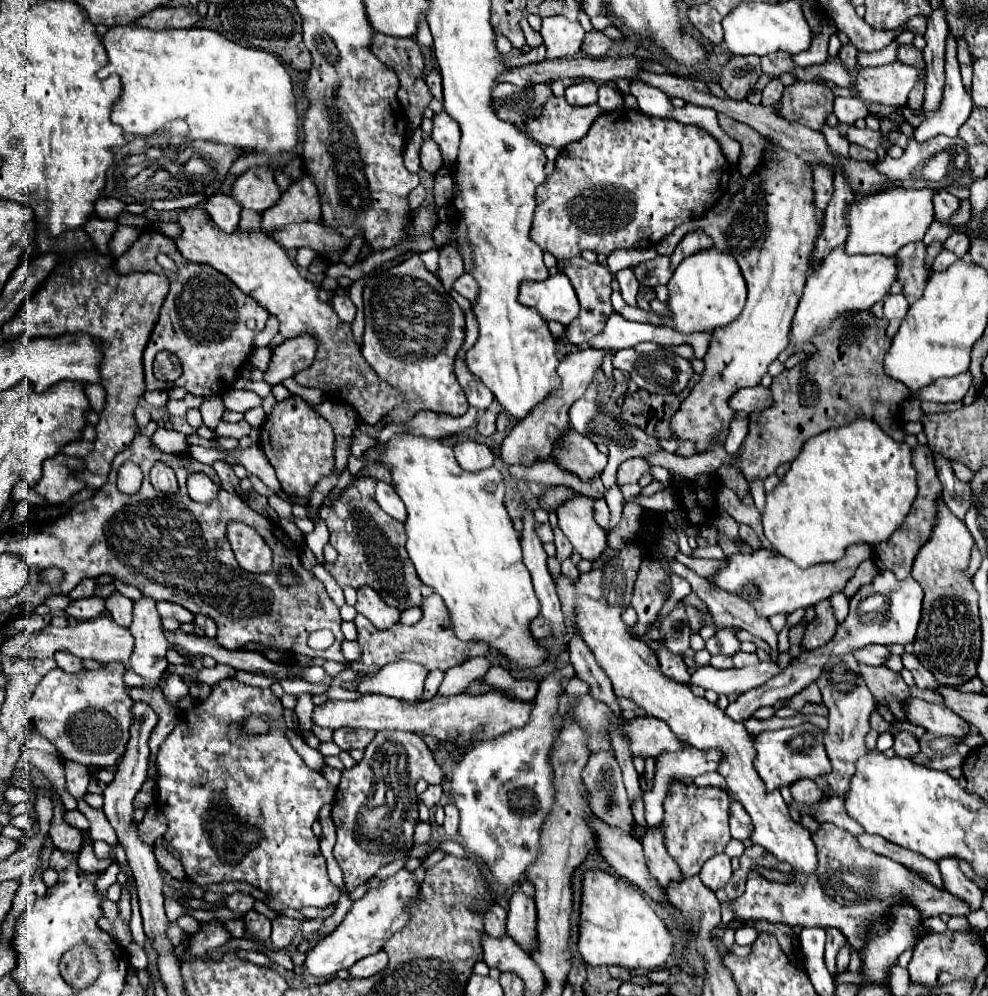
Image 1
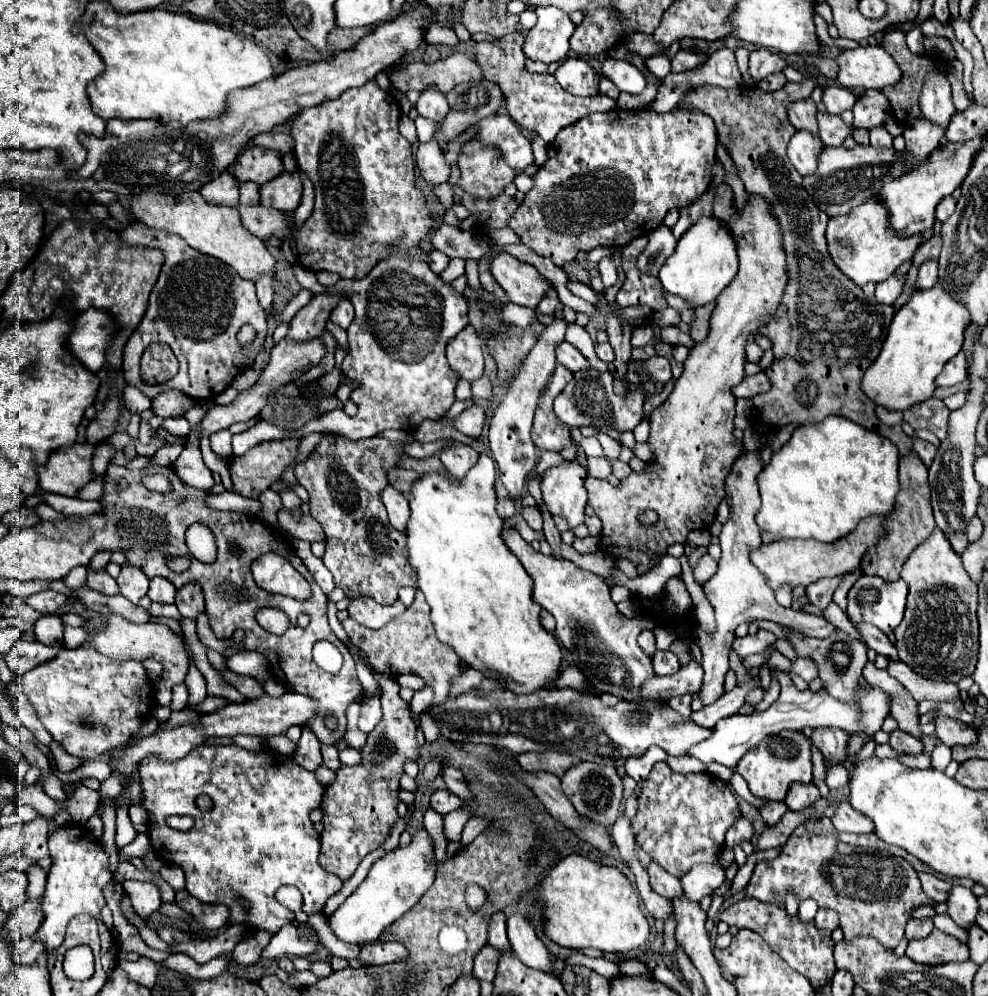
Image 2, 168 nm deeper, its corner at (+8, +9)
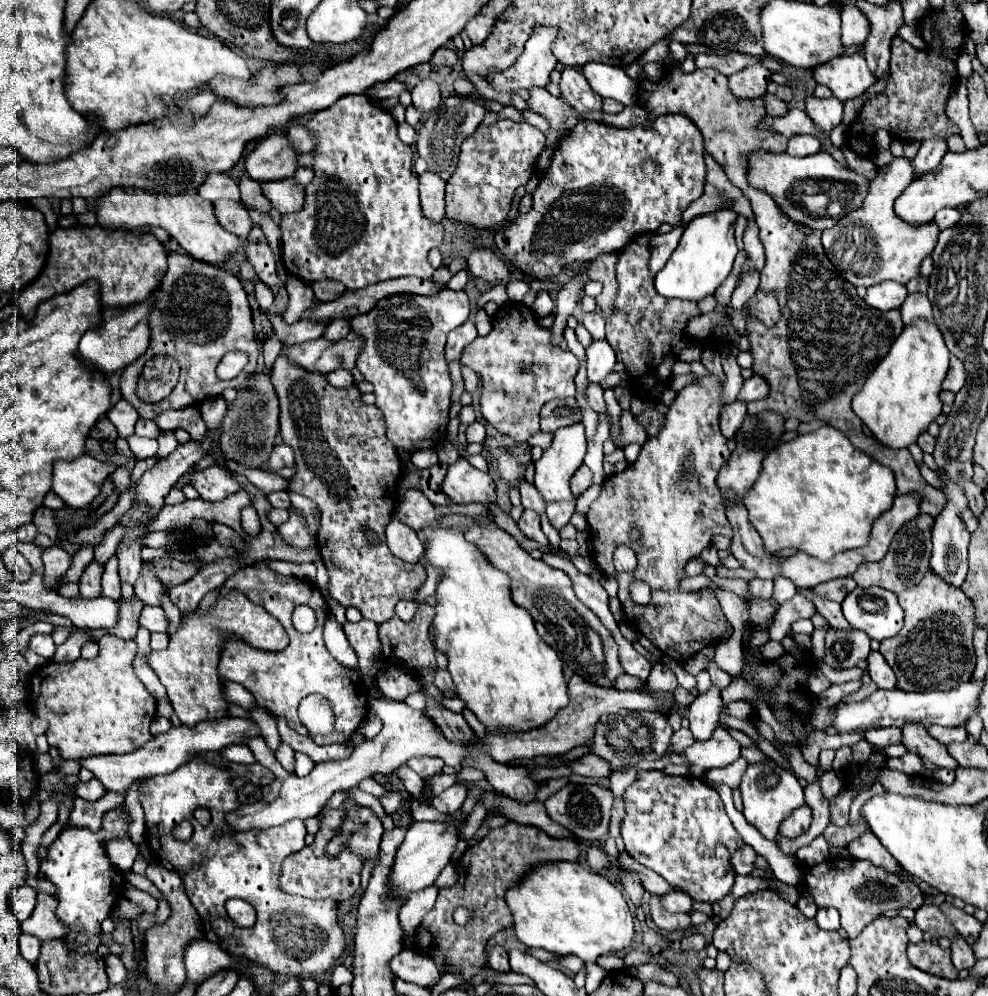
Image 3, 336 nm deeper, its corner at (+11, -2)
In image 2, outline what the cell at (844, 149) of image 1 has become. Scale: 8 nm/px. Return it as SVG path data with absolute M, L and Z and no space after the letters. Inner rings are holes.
M811 99L795 101L789 107L787 113L789 113L789 121L793 123L795 129L807 129L815 137L819 137L819 133L817 133L817 107L815 107L815 103Z

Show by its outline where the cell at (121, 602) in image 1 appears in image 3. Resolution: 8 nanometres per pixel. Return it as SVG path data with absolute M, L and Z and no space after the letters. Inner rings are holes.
M92 560L86 570L82 572L80 576L80 596L82 598L96 598L100 596L100 578L102 578L102 572L104 572L104 564Z

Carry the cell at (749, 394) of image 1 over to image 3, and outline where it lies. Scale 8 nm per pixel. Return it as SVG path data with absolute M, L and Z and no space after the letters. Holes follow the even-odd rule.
M754 374L752 378L744 380L742 390L740 390L740 394L738 394L738 400L744 400L744 402L752 402L752 400L764 400L764 398L768 396L768 392L770 392L768 382L766 382L762 376Z

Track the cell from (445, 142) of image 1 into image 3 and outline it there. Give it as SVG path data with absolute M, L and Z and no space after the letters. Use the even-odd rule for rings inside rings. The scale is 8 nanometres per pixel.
M430 78L420 80L410 92L412 92L414 106L418 110L422 110L424 116L438 110L438 106L440 106L440 88L438 88L438 84L434 80L430 80Z

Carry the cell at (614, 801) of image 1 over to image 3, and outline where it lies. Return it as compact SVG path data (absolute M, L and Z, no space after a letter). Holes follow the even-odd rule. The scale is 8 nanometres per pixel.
M566 784L562 790L558 790L556 794L552 794L544 806L548 816L564 826L566 830L570 830L578 840L582 842L598 842L600 838L604 838L608 834L608 822L610 822L610 810L612 810L612 794L608 788L602 788L598 784Z

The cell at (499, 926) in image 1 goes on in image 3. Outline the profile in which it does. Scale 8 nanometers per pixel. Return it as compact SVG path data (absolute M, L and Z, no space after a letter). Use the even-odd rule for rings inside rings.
M502 946L492 948L490 958L488 958L488 964L490 964L490 968L494 968L496 972L508 972L508 970L510 970L510 966L508 966L508 954L506 954L506 950L504 950Z

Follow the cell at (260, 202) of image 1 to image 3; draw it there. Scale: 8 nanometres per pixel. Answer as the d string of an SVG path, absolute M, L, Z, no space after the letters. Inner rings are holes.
M286 134L260 138L254 152L246 158L246 172L258 182L290 178L296 168L298 152Z

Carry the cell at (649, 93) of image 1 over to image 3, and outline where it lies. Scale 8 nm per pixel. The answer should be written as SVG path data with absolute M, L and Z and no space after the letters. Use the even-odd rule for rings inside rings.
M590 62L582 66L582 74L592 86L592 90L600 94L602 98L614 98L622 102L624 106L634 104L638 84L630 80L622 68L600 64L600 62Z

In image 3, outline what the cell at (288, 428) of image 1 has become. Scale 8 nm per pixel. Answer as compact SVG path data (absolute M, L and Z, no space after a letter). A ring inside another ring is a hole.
M208 466L206 470L194 472L190 476L190 484L198 490L200 498L204 500L224 500L226 496L242 490L242 486L238 482L234 482L234 478L220 466Z

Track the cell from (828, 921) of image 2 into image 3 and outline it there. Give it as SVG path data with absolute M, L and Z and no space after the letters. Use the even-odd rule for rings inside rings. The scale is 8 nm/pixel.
M818 908L816 922L818 922L818 926L824 928L824 930L838 930L838 928L840 928L838 910L836 910L836 908Z

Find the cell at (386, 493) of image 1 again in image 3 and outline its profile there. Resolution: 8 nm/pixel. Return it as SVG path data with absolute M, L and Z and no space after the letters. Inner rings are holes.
M392 518L386 528L386 544L398 560L408 562L420 562L420 556L424 554L424 544L418 538L418 534L402 524L398 518Z

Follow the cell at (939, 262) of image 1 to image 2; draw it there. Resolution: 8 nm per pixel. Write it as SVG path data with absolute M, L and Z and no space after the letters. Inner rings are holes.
M927 259L919 267L919 279L917 279L917 289L929 289L937 281L937 269L939 261L937 259Z

